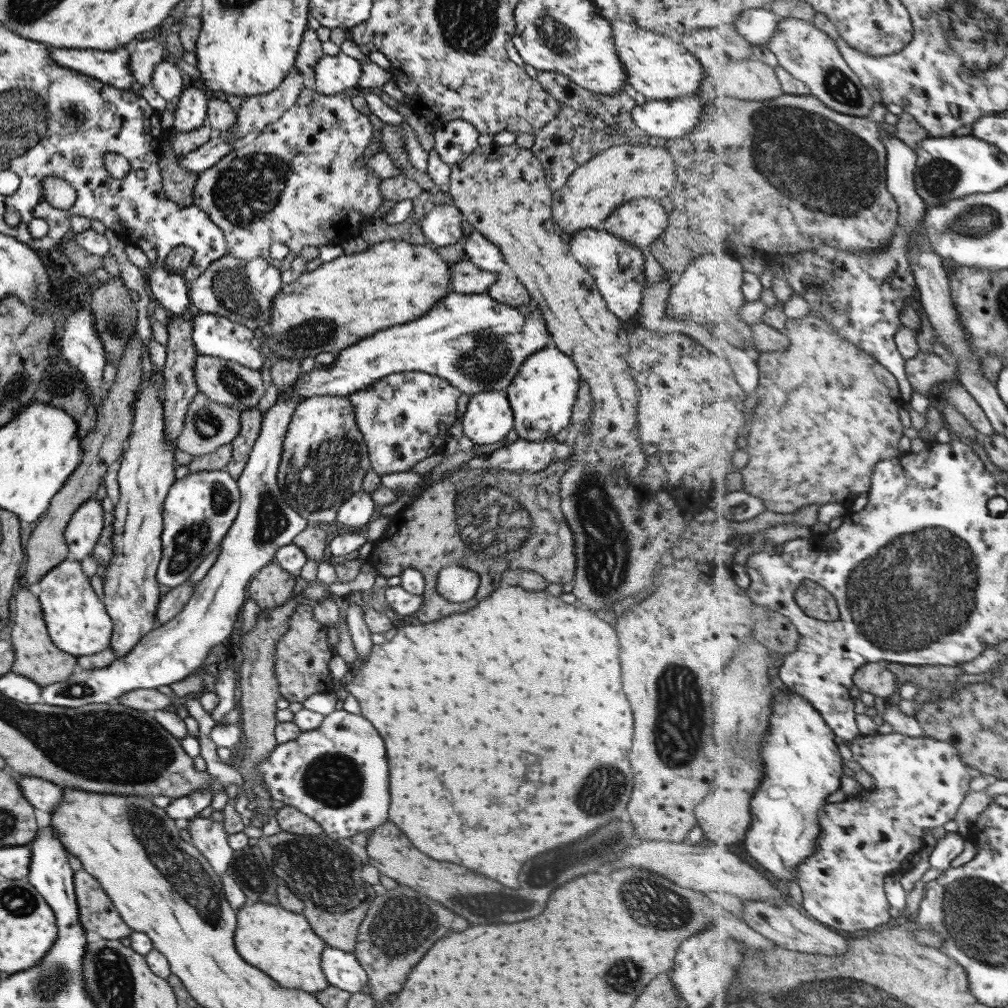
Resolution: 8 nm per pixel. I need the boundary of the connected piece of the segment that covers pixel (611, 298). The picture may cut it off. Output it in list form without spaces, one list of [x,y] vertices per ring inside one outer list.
[[[586,228],[571,236],[568,247],[574,259],[594,277],[596,286],[612,314],[622,321],[628,321],[639,312],[642,289],[646,284],[642,247],[632,246],[601,228]]]

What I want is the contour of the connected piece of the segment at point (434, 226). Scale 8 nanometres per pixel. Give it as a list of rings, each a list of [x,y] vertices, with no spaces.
[[[436,205],[428,207],[420,226],[433,246],[450,246],[465,238],[464,221],[464,215],[455,205]]]

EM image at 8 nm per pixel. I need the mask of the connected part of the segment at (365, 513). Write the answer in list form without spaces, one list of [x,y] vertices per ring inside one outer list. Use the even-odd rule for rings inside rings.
[[[364,490],[353,494],[339,509],[336,522],[345,528],[361,529],[374,518],[375,507],[371,493]]]

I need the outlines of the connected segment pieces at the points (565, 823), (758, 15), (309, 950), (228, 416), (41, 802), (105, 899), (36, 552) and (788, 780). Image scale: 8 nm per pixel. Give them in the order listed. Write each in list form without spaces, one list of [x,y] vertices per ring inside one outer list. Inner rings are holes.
[[[508,586],[496,588],[468,612],[450,614],[430,624],[398,626],[397,632],[392,640],[373,644],[368,658],[361,664],[362,668],[352,670],[337,694],[340,697],[350,695],[358,700],[362,716],[374,724],[386,742],[390,764],[390,820],[420,852],[434,860],[454,862],[486,874],[508,888],[518,888],[518,872],[524,862],[530,862],[542,852],[572,844],[614,818],[628,820],[627,804],[634,786],[628,752],[632,746],[634,720],[620,682],[618,636],[608,622],[600,620],[594,612],[566,604],[544,590],[526,592],[522,587]]]
[[[771,8],[750,9],[735,22],[740,34],[755,45],[768,45],[774,38],[782,18]]]
[[[270,904],[244,906],[236,916],[238,928],[234,942],[238,954],[248,964],[268,972],[268,976],[272,976],[284,988],[299,988],[310,994],[328,988],[326,975],[321,969],[321,954],[327,944],[312,932],[304,916]]]
[[[198,391],[189,404],[183,431],[176,439],[175,446],[194,457],[214,452],[217,448],[231,443],[241,429],[241,410],[238,407],[217,403]]]
[[[14,773],[24,798],[36,810],[52,814],[56,806],[62,802],[61,787],[53,782],[33,776]]]
[[[84,869],[74,874],[75,895],[79,919],[86,932],[96,932],[103,939],[129,937],[132,930],[116,910],[100,883]]]
[[[137,334],[128,339],[122,356],[117,364],[115,380],[111,388],[107,390],[105,399],[97,408],[97,423],[85,437],[81,438],[83,457],[80,465],[68,477],[58,494],[54,495],[48,510],[46,510],[46,516],[40,518],[39,524],[30,534],[26,548],[28,553],[27,569],[23,576],[31,589],[35,589],[36,583],[45,572],[48,572],[51,568],[60,564],[60,561],[67,558],[68,547],[64,531],[68,521],[74,512],[78,510],[79,505],[84,504],[88,499],[94,498],[108,468],[114,461],[121,458],[127,439],[131,435],[132,423],[134,422],[133,404],[135,404],[137,394],[141,390],[141,384],[143,384],[143,373],[140,369],[142,339]]]
[[[774,692],[769,739],[763,745],[767,779],[752,799],[754,822],[741,846],[780,880],[799,880],[800,866],[819,851],[823,812],[829,804],[828,796],[842,788],[844,758],[836,732],[810,700],[794,692]]]

